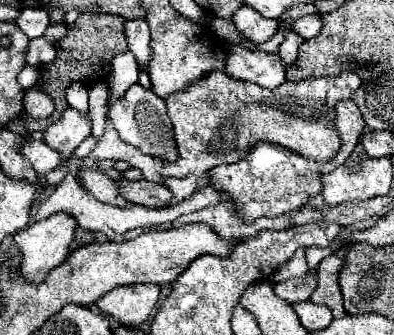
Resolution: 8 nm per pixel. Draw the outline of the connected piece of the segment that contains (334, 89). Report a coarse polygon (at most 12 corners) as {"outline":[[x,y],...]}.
{"outline":[[211,72],[165,100],[185,178],[257,142],[327,162],[361,78]]}

